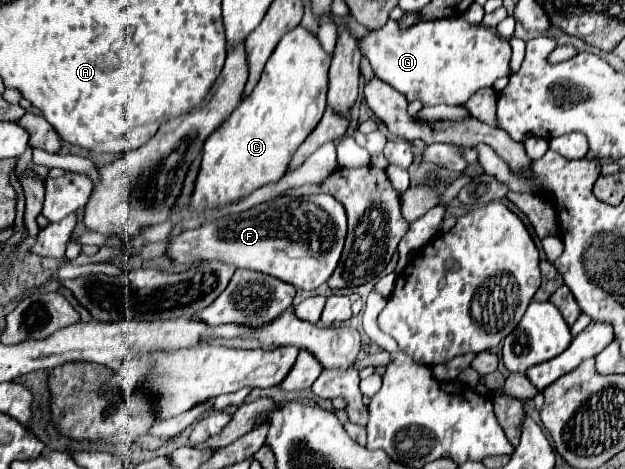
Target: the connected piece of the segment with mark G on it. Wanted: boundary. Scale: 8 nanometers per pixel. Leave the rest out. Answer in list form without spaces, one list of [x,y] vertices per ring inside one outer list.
[[[447,17],[437,21],[421,21],[413,27],[403,29],[397,19],[389,19],[383,27],[367,31],[357,45],[363,55],[371,61],[375,75],[403,93],[407,99],[419,99],[425,107],[445,103],[445,105],[461,105],[467,103],[481,87],[493,85],[499,77],[511,75],[511,45],[509,39],[501,39],[497,33],[483,25],[467,23],[463,17]]]

